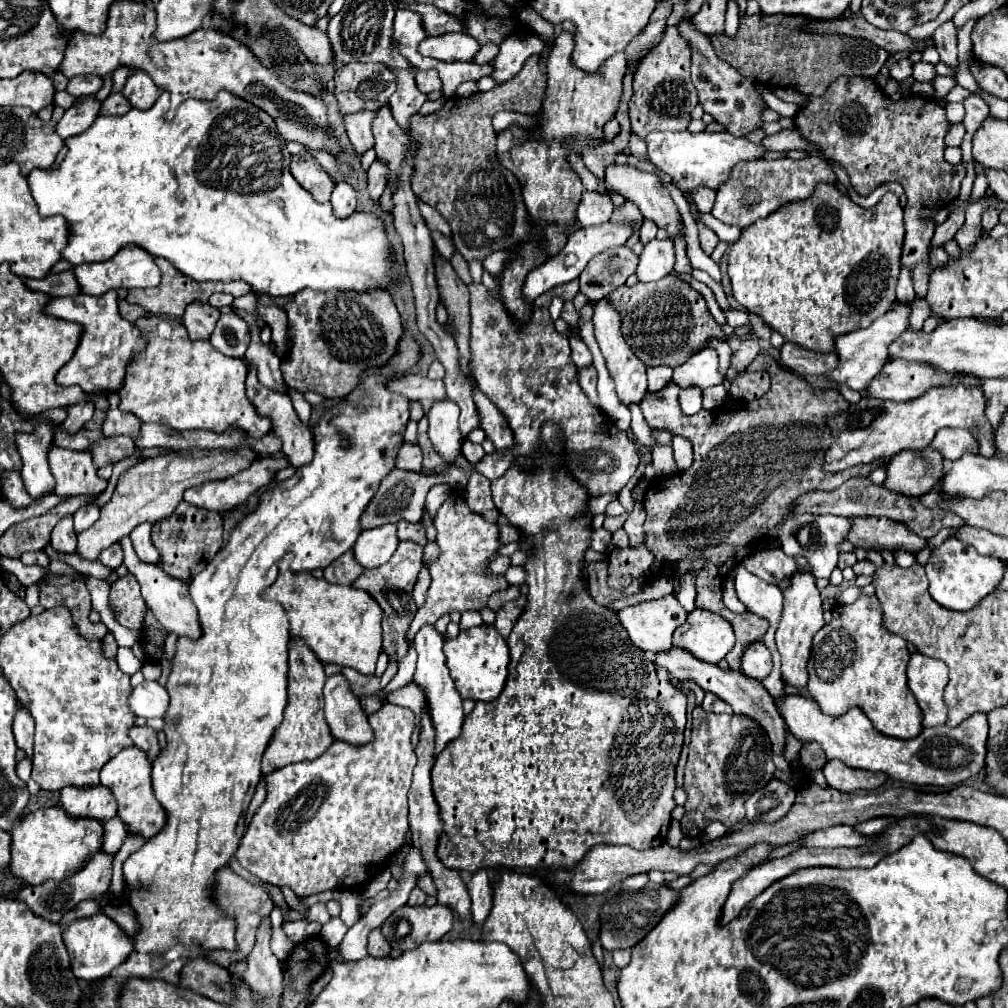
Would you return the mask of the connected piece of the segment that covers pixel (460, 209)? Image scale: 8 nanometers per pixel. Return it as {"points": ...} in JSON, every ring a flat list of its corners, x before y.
{"points":[[534,54,526,60,524,68,516,76,516,80,510,80,508,84,496,86,490,92,476,92,474,96,460,98,452,96,452,100,446,100,444,106,428,116,414,114,412,120,408,122,408,132,410,136,418,142,418,152,412,158,412,190,414,194,434,206,442,218,450,224,452,234,454,234,454,244,458,252,466,258,466,262,478,258,480,262,496,252,496,250,512,250,520,242,526,242,532,234,532,228,528,224,528,212,520,194,520,184,518,180,506,172,498,160,496,160,496,132,492,128,492,116,498,110,516,110,514,96,516,94,542,94,544,84,546,84,546,70,540,70,540,58,542,54]]}

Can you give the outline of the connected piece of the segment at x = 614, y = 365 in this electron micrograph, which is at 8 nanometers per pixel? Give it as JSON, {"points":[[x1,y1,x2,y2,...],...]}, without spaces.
{"points":[[602,298,596,308,594,308,594,332,596,332,596,340,598,346,606,358,606,368,614,380,614,388,618,394,618,400,624,406,632,406,632,404,640,404,646,396,646,368,644,364,640,364,640,360,636,360,634,352,628,348,628,344,624,342,624,336,620,332,620,316,618,312,612,308,612,304,606,302,606,298]]}

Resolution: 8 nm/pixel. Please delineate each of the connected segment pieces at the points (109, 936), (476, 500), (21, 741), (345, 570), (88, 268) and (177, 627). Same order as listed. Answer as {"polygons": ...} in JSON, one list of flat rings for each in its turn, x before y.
{"polygons":[[[104,912,70,922,64,928,62,936,64,936,64,944,68,948,70,960,72,960,72,972,78,980,84,980,84,982,98,982,98,980,106,978,132,952,130,936,114,920,110,920]],[[460,456,456,466,464,468,470,474,470,480,468,480,468,486,466,486,466,504,468,504,468,508,472,512,480,514,482,518,486,518,488,522,496,524,498,518,500,518,500,512,496,510,496,506,492,502,492,496,490,496,490,480,484,478,482,474,478,474,478,472,472,472,470,462,464,456]],[[18,708,18,714,14,718,14,736,16,736,16,746,24,750,26,758,32,760,32,738,34,738,34,728,32,728,32,718,24,708]],[[348,550,344,556,340,556,340,560,334,560,326,570,324,570,324,578,332,584,346,584,350,586,360,574,362,574,362,566,356,564,352,550]],[[124,248,124,252,118,252,116,256,112,256,112,260,104,260,100,264,80,264,74,268,74,276,80,290,90,296,102,296,108,290,118,288,152,288,160,284,160,270,154,266,152,256,140,252,140,248]],[[128,536,120,538,118,542,124,550,124,566,128,568,130,574,134,574,134,578,138,580,140,588,142,588,142,598,146,602,146,606,154,612,156,620,164,626,166,632,174,632,178,636,188,636,188,638,198,638,200,636,200,624,198,624,198,612,196,612,196,606,190,598,190,592,188,592,188,584,186,582,180,582,168,574,164,574,164,570,158,566,158,564,146,564,142,562,134,548,132,548,132,542]]]}

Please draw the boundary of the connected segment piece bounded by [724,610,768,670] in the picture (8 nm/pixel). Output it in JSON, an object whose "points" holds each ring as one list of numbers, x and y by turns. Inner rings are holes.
{"points":[[724,612,724,618,732,624,734,632,736,632,736,646,728,652,726,660,730,664,732,670,740,670,740,656,744,652,744,648,750,644,750,642,758,642,762,640,762,636,766,634,768,630,768,620,752,614,752,612,746,612,746,614,734,614,734,612]]}

